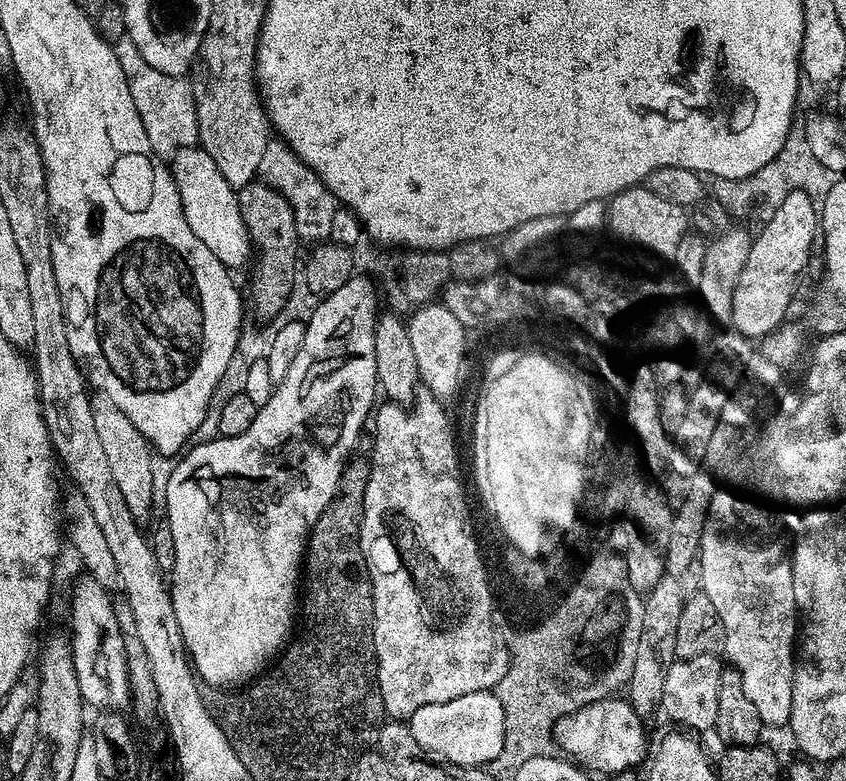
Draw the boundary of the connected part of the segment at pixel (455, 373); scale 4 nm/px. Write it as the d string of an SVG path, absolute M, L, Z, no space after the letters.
M440 302L419 305L406 320L406 327L410 336L410 346L414 352L414 360L418 364L418 372L421 382L426 386L425 391L429 395L439 400L447 400L446 398L454 395L460 384L460 376L462 374L462 364L464 362L464 354L466 352L466 326L458 318L455 318L450 310L445 308Z

